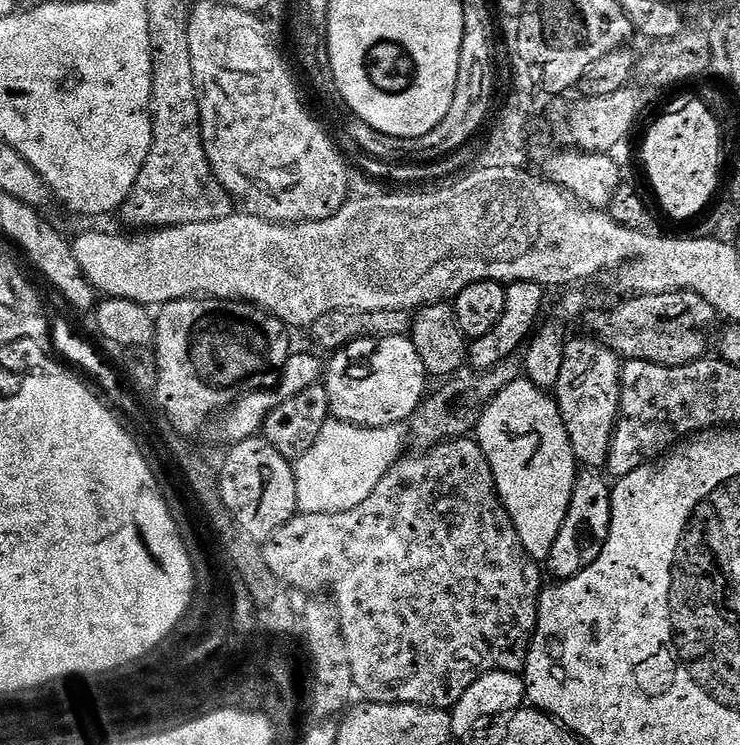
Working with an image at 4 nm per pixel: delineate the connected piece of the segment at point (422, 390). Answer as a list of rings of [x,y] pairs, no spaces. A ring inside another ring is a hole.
[[[381,336],[353,340],[335,353],[332,361],[327,361],[326,375],[322,383],[328,392],[331,415],[337,420],[357,424],[359,427],[386,427],[391,424],[404,424],[411,421],[416,407],[424,401],[429,391],[430,377],[418,358],[418,350],[412,345],[408,336]]]

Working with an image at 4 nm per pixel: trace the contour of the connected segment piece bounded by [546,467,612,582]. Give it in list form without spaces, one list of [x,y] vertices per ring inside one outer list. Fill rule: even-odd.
[[[581,467],[576,474],[566,522],[554,542],[552,555],[546,561],[547,573],[549,570],[556,576],[555,579],[563,582],[576,576],[583,568],[587,568],[595,557],[598,546],[603,545],[608,539],[611,521],[612,484],[609,477],[599,468]]]

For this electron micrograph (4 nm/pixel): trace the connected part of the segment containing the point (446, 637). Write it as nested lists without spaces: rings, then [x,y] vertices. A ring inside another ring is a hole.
[[[453,438],[453,439],[450,439],[450,440],[444,440],[444,441],[443,441],[443,442],[442,442],[442,443],[441,443],[441,444],[433,444],[433,445],[432,445],[432,447],[431,447],[431,448],[426,448],[426,449],[423,449],[423,450],[420,450],[420,451],[417,451],[417,453],[418,453],[418,454],[417,454],[417,456],[409,456],[409,454],[408,454],[408,455],[405,455],[405,456],[404,456],[404,457],[403,457],[403,458],[401,458],[401,459],[399,459],[399,460],[398,460],[398,461],[397,461],[397,462],[396,462],[396,464],[395,464],[395,465],[393,465],[393,467],[392,467],[392,468],[390,468],[390,469],[389,469],[389,471],[388,471],[388,473],[387,473],[387,474],[386,474],[386,475],[385,475],[385,476],[384,476],[384,477],[383,477],[383,478],[382,478],[382,480],[381,480],[381,481],[380,481],[380,482],[378,482],[378,486],[376,486],[376,487],[374,487],[374,492],[373,492],[373,493],[372,493],[372,494],[370,494],[370,498],[367,498],[367,499],[366,499],[366,500],[365,500],[365,501],[364,501],[364,502],[362,502],[362,504],[361,504],[361,505],[358,505],[358,506],[356,506],[356,507],[354,507],[354,508],[353,508],[353,509],[350,509],[350,510],[342,510],[342,511],[341,511],[341,512],[340,512],[340,513],[304,513],[304,512],[301,512],[301,513],[299,513],[299,514],[297,514],[297,515],[295,515],[295,516],[293,516],[293,518],[292,518],[292,520],[291,520],[291,521],[290,521],[290,522],[286,522],[286,523],[285,523],[285,524],[283,524],[283,526],[281,526],[281,528],[280,528],[280,529],[279,529],[279,530],[277,530],[277,531],[278,531],[278,533],[279,533],[279,535],[278,535],[278,536],[274,536],[274,537],[276,537],[276,540],[273,540],[273,542],[272,542],[272,544],[270,544],[270,543],[268,543],[268,542],[267,542],[267,541],[263,541],[263,543],[264,543],[264,545],[265,545],[265,546],[266,546],[266,549],[268,549],[268,553],[267,553],[267,554],[266,554],[266,563],[267,563],[267,565],[269,565],[269,566],[270,566],[270,568],[274,568],[274,569],[275,569],[275,570],[276,570],[276,572],[277,572],[277,573],[279,573],[279,574],[280,574],[280,576],[283,576],[283,577],[287,577],[287,579],[288,579],[288,580],[289,580],[289,581],[293,581],[293,582],[295,582],[295,584],[298,584],[298,585],[307,585],[307,588],[316,588],[316,587],[317,587],[317,585],[333,585],[333,586],[334,586],[334,587],[335,587],[335,591],[334,591],[334,593],[335,593],[335,594],[337,594],[337,596],[338,596],[338,597],[339,597],[339,609],[338,609],[338,611],[337,611],[337,614],[338,614],[338,615],[339,615],[339,616],[340,616],[340,625],[341,625],[341,626],[342,626],[342,634],[343,634],[343,635],[344,635],[344,637],[345,637],[345,638],[346,638],[346,650],[350,650],[350,666],[351,666],[351,667],[352,667],[352,669],[353,669],[353,670],[354,670],[354,682],[355,682],[355,683],[356,683],[356,686],[357,686],[357,689],[359,689],[359,691],[360,691],[360,692],[361,692],[361,693],[362,693],[362,692],[363,692],[363,691],[364,691],[364,692],[365,692],[365,694],[366,694],[366,695],[368,695],[368,696],[365,696],[365,697],[367,697],[367,699],[368,699],[368,700],[369,700],[369,701],[372,701],[372,702],[375,702],[375,703],[377,703],[377,704],[421,704],[421,705],[422,705],[422,706],[426,706],[426,707],[427,707],[427,708],[442,708],[442,709],[445,709],[445,710],[451,710],[451,708],[453,708],[453,707],[454,707],[454,706],[455,706],[455,705],[456,705],[456,704],[457,704],[457,703],[458,703],[458,701],[459,701],[459,700],[460,700],[460,699],[461,699],[461,698],[462,698],[462,694],[463,694],[463,693],[464,693],[464,692],[465,692],[465,691],[466,691],[466,689],[468,689],[468,688],[469,688],[469,686],[471,686],[471,684],[472,684],[472,683],[473,683],[473,682],[475,682],[475,680],[477,680],[477,678],[478,678],[478,677],[479,677],[479,676],[481,676],[481,675],[482,675],[482,674],[486,674],[486,673],[487,673],[487,672],[514,672],[514,673],[517,673],[517,674],[520,674],[520,673],[523,673],[523,671],[524,671],[524,664],[525,664],[525,663],[526,663],[526,661],[528,661],[528,645],[529,645],[529,644],[531,644],[531,643],[532,643],[532,637],[533,637],[533,635],[534,635],[534,633],[535,633],[535,630],[536,630],[536,610],[537,610],[537,607],[538,607],[538,605],[539,605],[539,602],[540,602],[540,594],[541,594],[541,591],[542,591],[542,583],[541,583],[541,584],[540,584],[540,570],[541,570],[541,574],[542,574],[542,568],[541,568],[541,565],[540,565],[540,564],[539,564],[539,563],[537,563],[537,561],[535,561],[535,560],[532,560],[532,559],[531,559],[531,558],[530,558],[530,554],[526,554],[526,550],[525,550],[525,549],[524,549],[524,547],[523,547],[523,546],[522,546],[522,542],[521,542],[521,541],[520,541],[520,539],[519,539],[519,538],[518,538],[518,534],[517,534],[517,533],[516,533],[516,531],[515,531],[515,530],[514,530],[514,522],[513,522],[513,521],[512,521],[512,519],[511,519],[511,518],[510,518],[510,514],[509,514],[509,513],[508,513],[508,511],[506,511],[506,509],[504,509],[504,503],[502,503],[502,501],[501,501],[501,500],[500,500],[500,495],[499,495],[499,494],[498,494],[498,490],[497,490],[497,489],[496,489],[496,479],[495,479],[495,478],[494,478],[494,474],[493,474],[493,473],[492,473],[492,471],[491,471],[491,470],[490,470],[490,462],[489,462],[489,461],[488,461],[488,459],[487,459],[487,458],[486,458],[486,454],[485,454],[485,453],[484,453],[484,451],[482,451],[482,450],[481,450],[481,448],[480,448],[480,446],[479,446],[479,444],[477,444],[477,443],[476,443],[476,441],[475,441],[475,439],[472,439],[472,438]]]

